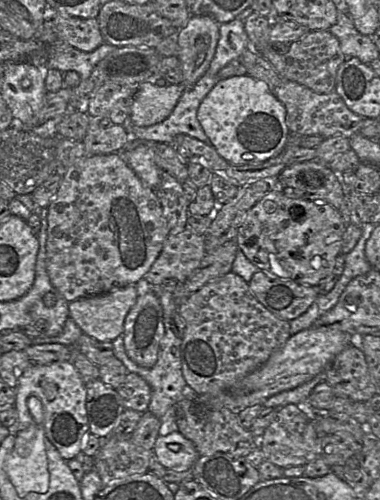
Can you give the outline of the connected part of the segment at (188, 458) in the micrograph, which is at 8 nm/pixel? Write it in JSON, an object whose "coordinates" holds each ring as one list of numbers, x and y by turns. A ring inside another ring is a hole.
{"coordinates":[[178,431,159,435,155,441,153,453,164,468,176,471,192,469,200,457,194,443],[168,444,179,444,181,448,179,451,171,451]]}

